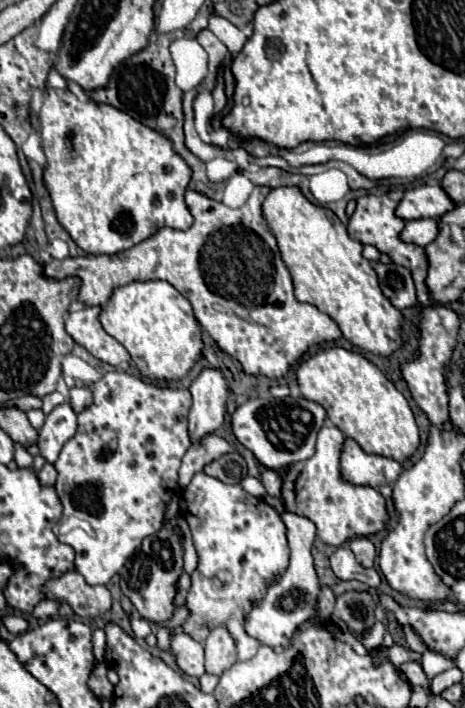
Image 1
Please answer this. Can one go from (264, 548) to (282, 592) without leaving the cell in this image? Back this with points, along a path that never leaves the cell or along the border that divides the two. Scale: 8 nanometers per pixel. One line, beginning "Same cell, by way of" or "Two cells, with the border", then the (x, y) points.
Two cells, with the border (257, 604), (261, 602), (261, 599), (264, 599), (270, 586), (281, 581), (282, 576), (288, 569), (290, 549), (288, 548), (286, 531)

